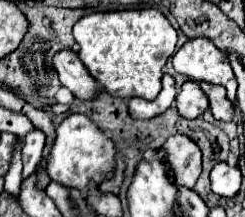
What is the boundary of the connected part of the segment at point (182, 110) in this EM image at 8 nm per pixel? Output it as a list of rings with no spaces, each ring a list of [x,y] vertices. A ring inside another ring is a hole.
[[[186,81],[180,87],[180,93],[176,97],[176,109],[184,119],[202,117],[202,113],[208,109],[208,99],[196,81]]]

